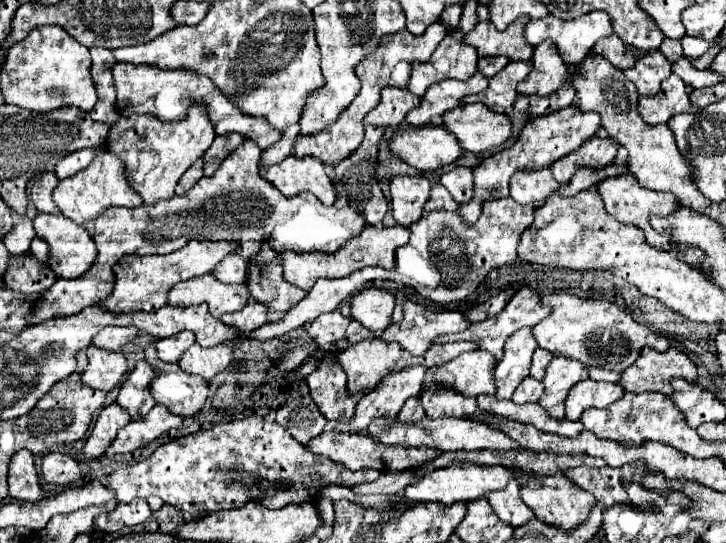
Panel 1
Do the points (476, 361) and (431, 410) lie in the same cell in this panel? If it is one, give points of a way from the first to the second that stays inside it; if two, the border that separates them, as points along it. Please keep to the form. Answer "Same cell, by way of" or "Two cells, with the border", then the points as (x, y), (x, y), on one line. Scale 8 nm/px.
Two cells, with the border (425, 386), (432, 388), (436, 386), (452, 387), (453, 390), (459, 391), (460, 395), (476, 397)

